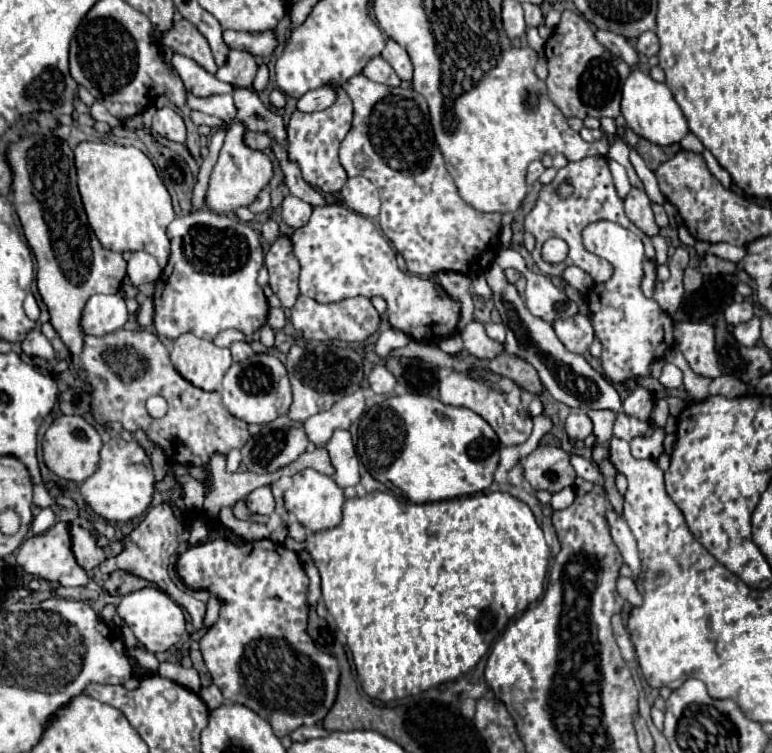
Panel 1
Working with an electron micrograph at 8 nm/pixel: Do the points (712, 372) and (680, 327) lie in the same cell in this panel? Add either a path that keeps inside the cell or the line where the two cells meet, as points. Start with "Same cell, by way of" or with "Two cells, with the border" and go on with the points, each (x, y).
Same cell, by way of (706, 359), (704, 348)

